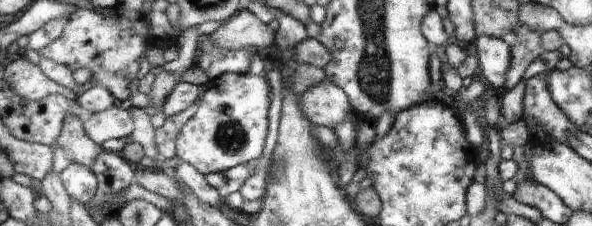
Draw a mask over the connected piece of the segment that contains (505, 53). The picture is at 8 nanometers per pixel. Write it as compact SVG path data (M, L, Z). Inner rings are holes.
M478 36L474 43L479 59L478 69L501 95L504 92L505 74L511 66L511 47L503 39L493 36Z

